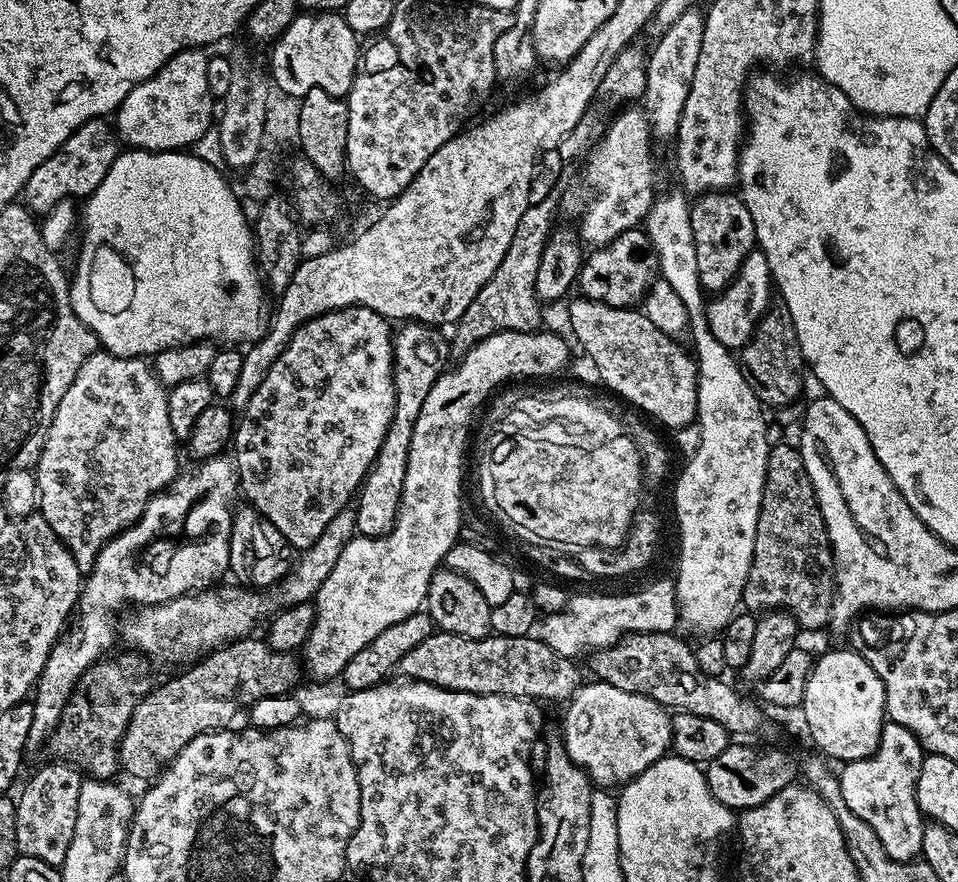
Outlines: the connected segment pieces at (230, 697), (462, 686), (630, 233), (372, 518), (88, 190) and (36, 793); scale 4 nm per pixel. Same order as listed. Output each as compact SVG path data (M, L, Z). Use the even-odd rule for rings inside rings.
M241 638L225 643L195 661L191 666L177 671L180 673L173 680L168 680L165 684L157 683L151 692L147 692L144 700L138 702L126 726L126 734L122 734L122 742L118 749L120 768L128 771L136 780L155 781L165 767L172 763L173 758L191 740L198 738L198 734L215 732L231 725L228 723L235 718L236 711L240 707L243 709L245 706L254 706L262 698L289 695L293 691L292 687L300 680L300 672L302 676L301 661L293 653L275 652L268 645L267 639L252 639Z
M433 631L426 642L418 642L396 672L405 681L421 680L435 687L449 688L455 692L486 694L487 696L518 696L525 701L561 700L567 702L579 691L582 677L576 669L577 661L559 656L543 638L535 635L498 636L489 634L480 640L468 640L465 636L449 632Z
M639 227L626 230L608 244L587 253L578 277L578 292L581 297L597 300L606 306L630 308L639 305L654 280L651 263L640 257L640 251L649 247L647 235ZM652 267L652 268L651 268Z
M408 322L401 328L404 329L401 332L399 329L392 341L392 377L396 391L394 418L354 502L356 532L362 536L384 536L396 524L410 454L410 434L414 434L414 422L418 422L418 410L422 410L422 402L426 402L430 386L434 386L445 367L444 356L440 353L440 336L436 333L439 331L435 327Z
M100 118L88 120L81 128L74 130L74 134L70 134L70 138L62 142L60 149L50 154L50 158L46 158L42 166L38 166L38 170L30 174L22 193L22 200L33 213L45 214L58 206L63 199L80 196L87 198L100 185L102 178L106 178L118 155L118 136L110 128L108 132L104 123Z
M56 762L40 768L28 780L28 785L20 792L16 803L17 850L19 855L30 858L42 858L47 864L61 865L66 858L66 850L70 850L70 842L74 838L74 822L78 822L78 790L82 779L79 767L71 768L68 762Z

